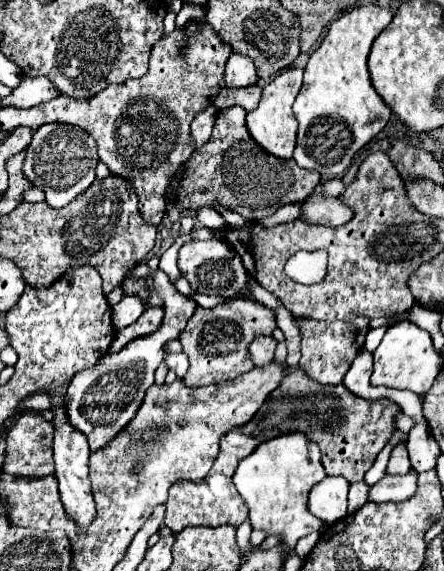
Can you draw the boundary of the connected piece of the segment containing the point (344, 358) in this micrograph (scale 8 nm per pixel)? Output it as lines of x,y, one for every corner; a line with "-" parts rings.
357,317
351,323
345,321
333,321
333,323
321,323
321,321
309,321
309,319
297,319
301,327
301,351
303,357
299,361
299,369
305,371
313,381
323,385
339,385
351,367
351,361
365,345
365,335
369,331
369,319

